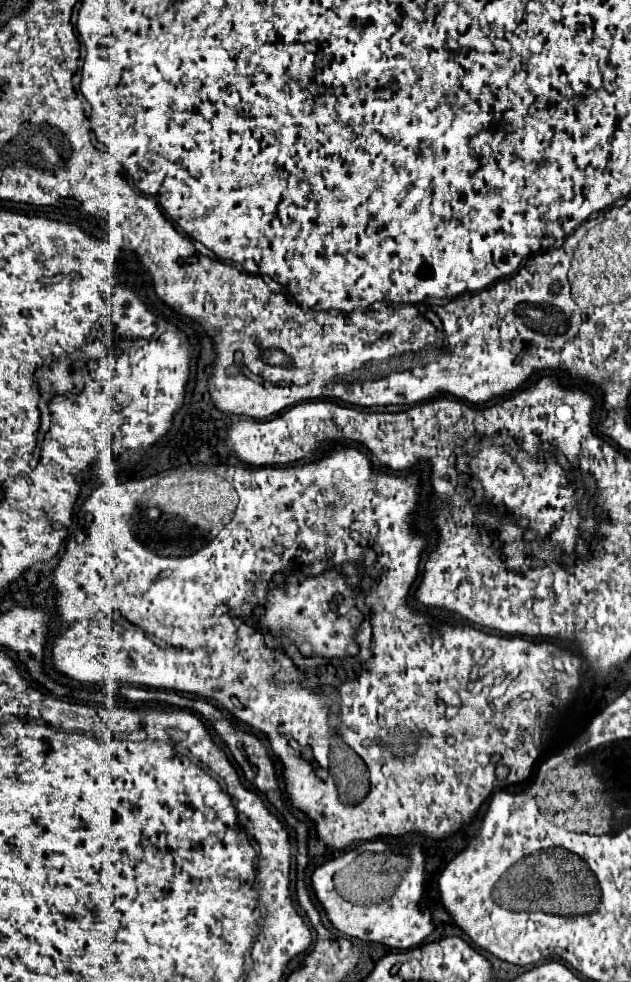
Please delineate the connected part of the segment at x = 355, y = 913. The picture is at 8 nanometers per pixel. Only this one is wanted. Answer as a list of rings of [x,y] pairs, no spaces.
[[[406,844],[394,856],[364,852],[358,846],[316,868],[312,888],[332,926],[348,938],[408,950],[420,946],[434,932],[432,912],[424,900],[424,852],[418,844]]]

